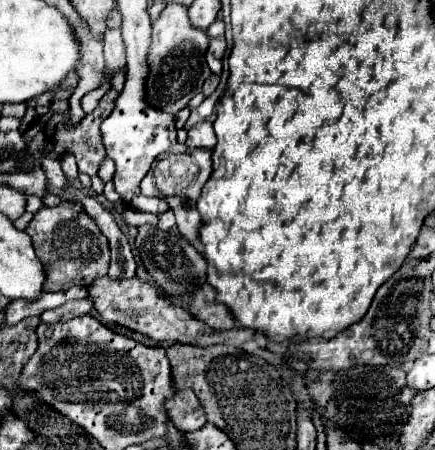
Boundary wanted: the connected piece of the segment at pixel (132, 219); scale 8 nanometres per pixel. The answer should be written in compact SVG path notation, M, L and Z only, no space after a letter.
M126 208L124 212L122 212L122 222L126 224L126 226L142 226L142 224L148 224L148 222L152 222L152 224L156 224L156 216L154 214L148 214L148 212L140 212L140 210L134 210L134 208Z

